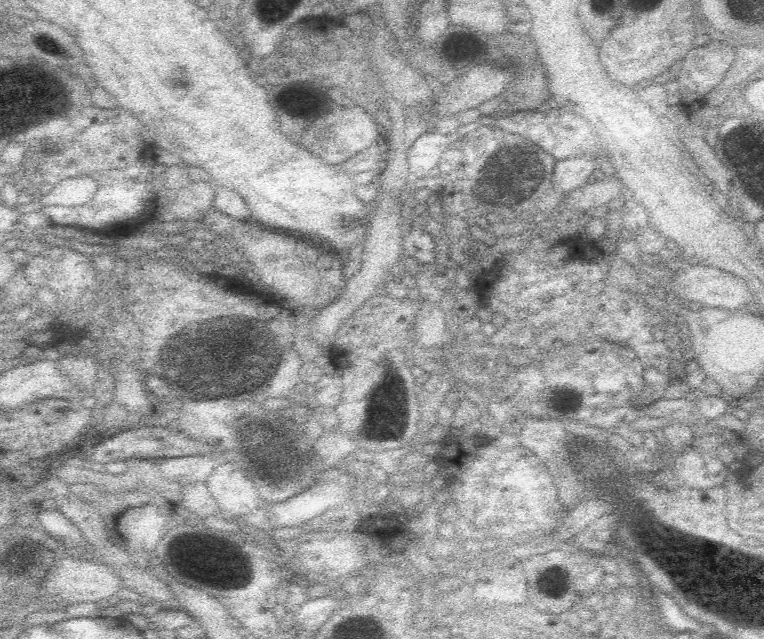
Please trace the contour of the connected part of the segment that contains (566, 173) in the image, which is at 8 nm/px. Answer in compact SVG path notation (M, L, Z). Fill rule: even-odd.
M566 158L556 164L552 184L560 192L572 192L580 188L580 184L586 184L590 174L596 170L594 158Z

